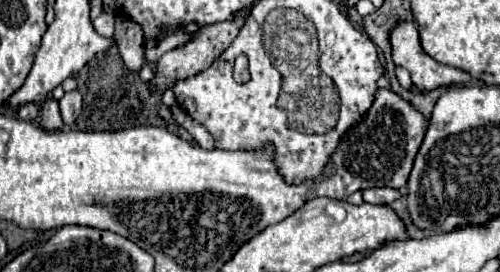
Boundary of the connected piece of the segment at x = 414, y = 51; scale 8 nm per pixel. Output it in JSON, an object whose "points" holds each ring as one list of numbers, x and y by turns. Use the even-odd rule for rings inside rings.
{"points":[[402,21,394,25,394,31,390,31,390,45,392,61,410,71,412,81,418,89,430,91,440,85,468,83,472,79,468,73,432,59,422,49,416,25,412,21]]}

